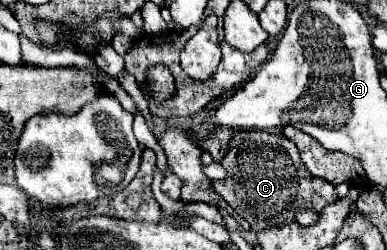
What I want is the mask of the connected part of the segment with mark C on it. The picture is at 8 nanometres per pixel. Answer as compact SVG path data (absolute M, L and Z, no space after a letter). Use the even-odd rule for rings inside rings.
M233 131L229 149L221 161L227 177L211 181L213 189L233 207L253 231L297 223L297 215L305 209L321 211L325 205L337 203L335 185L313 177L299 159L297 147L283 135L273 131Z

